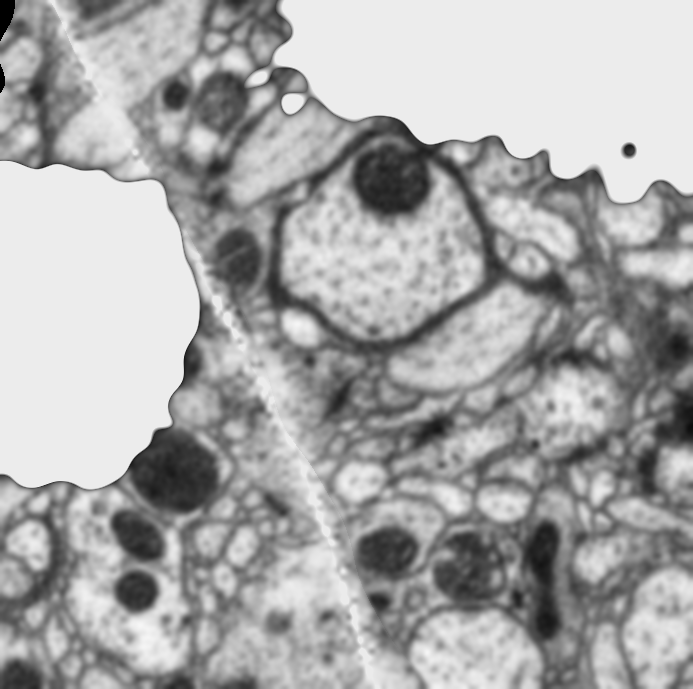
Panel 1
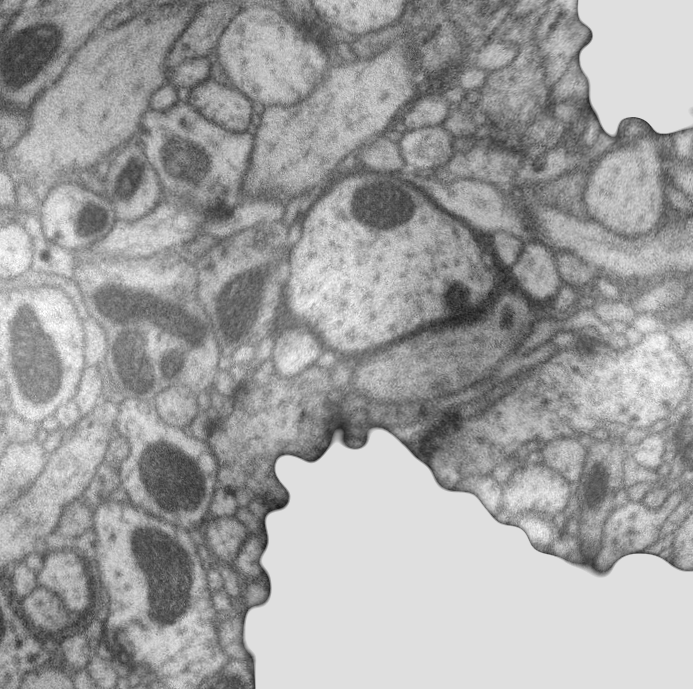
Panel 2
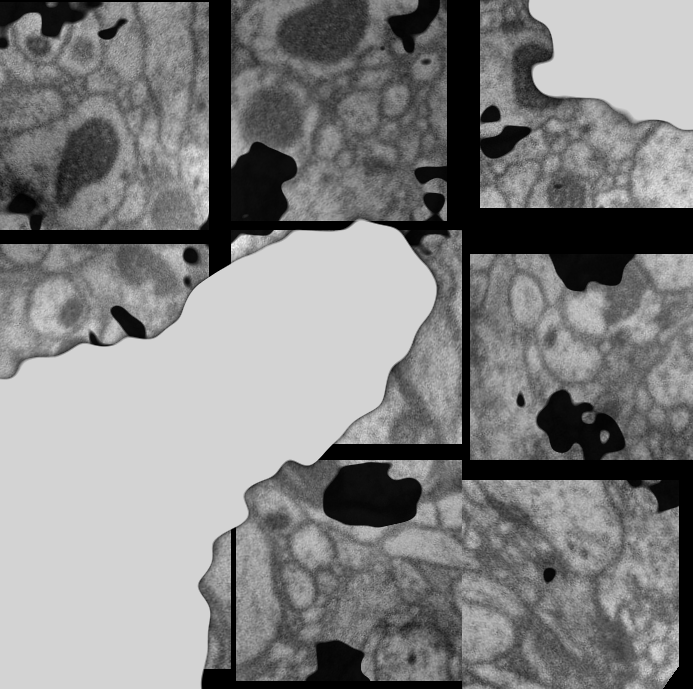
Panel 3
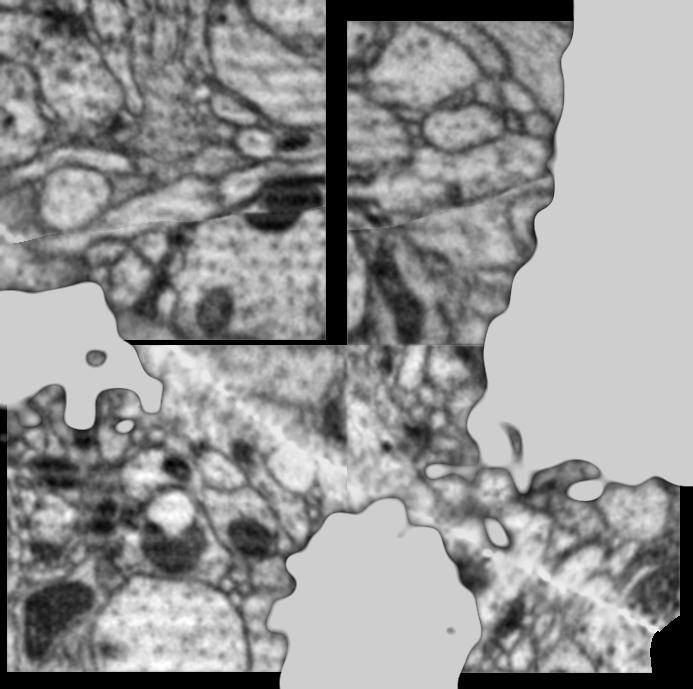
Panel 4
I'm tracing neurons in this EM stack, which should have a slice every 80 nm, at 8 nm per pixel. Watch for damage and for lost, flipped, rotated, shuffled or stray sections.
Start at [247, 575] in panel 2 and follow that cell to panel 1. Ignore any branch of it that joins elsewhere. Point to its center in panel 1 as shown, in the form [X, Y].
[244, 547]

